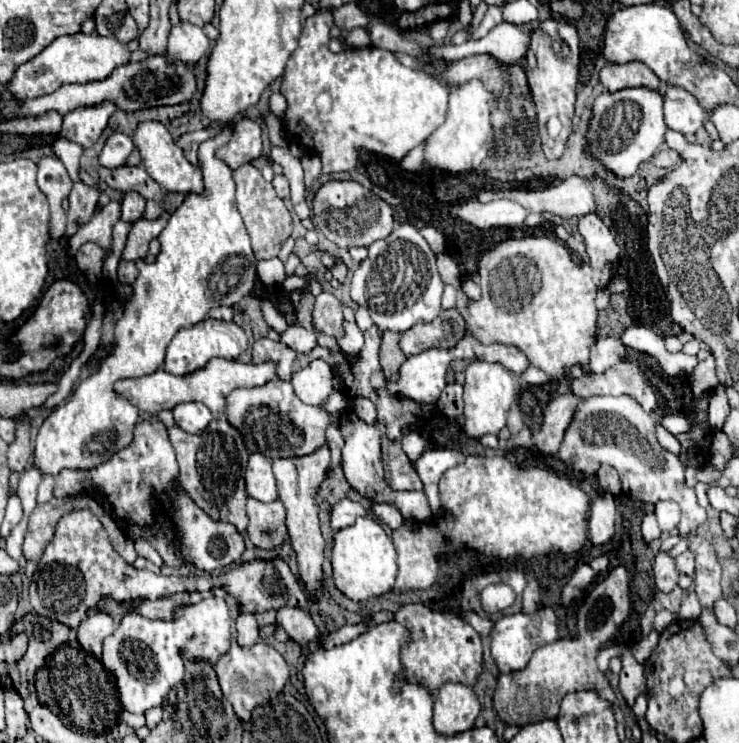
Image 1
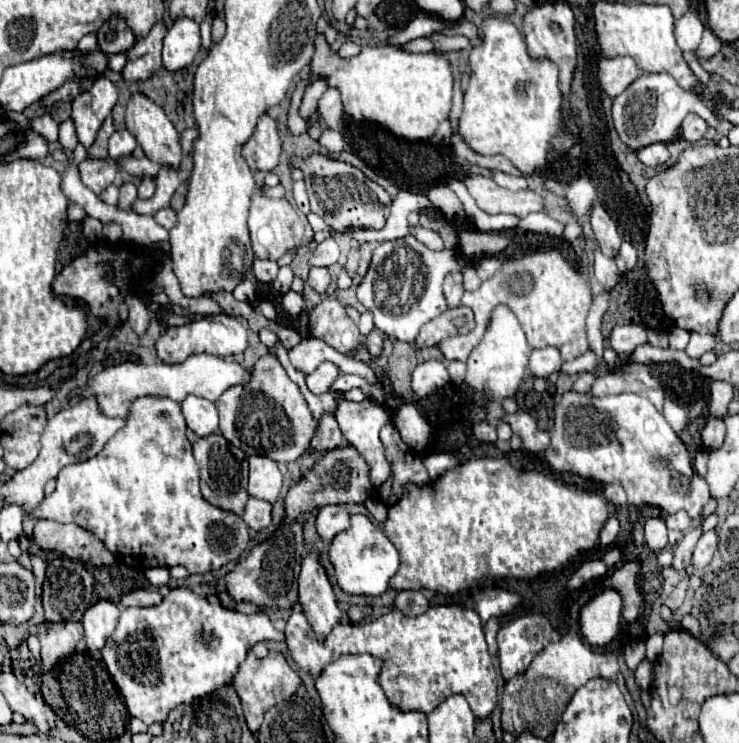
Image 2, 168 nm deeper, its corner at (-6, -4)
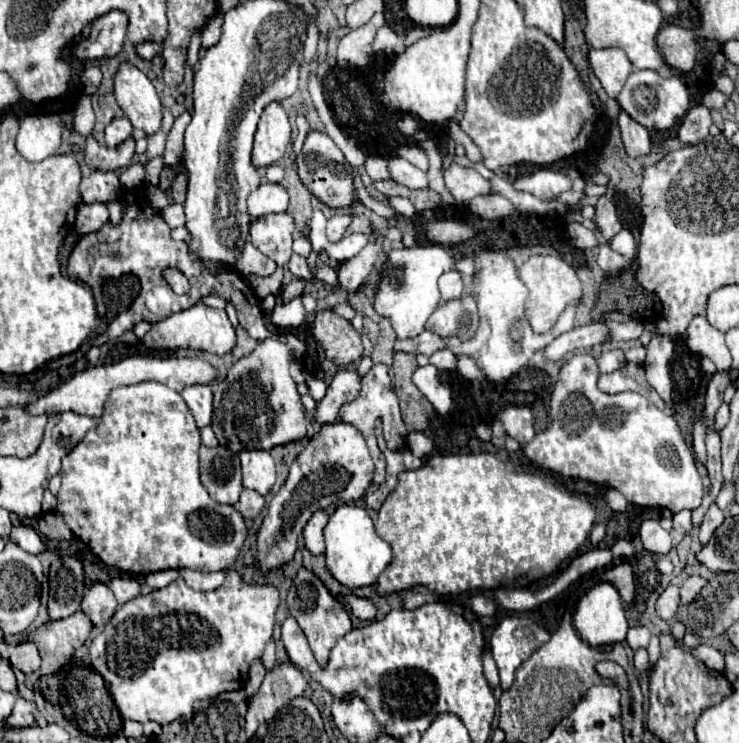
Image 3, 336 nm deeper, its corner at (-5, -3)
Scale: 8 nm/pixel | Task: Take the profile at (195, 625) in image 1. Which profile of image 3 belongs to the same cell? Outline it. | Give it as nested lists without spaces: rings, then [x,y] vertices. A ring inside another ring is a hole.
[[[227,571],[227,581],[221,589],[207,593],[191,589],[179,577],[163,589],[121,605],[105,629],[93,639],[89,651],[91,665],[105,679],[123,719],[165,725],[175,719],[191,717],[195,701],[245,687],[249,665],[263,655],[267,641],[273,637],[277,605],[279,591],[275,587],[249,585],[235,571]]]

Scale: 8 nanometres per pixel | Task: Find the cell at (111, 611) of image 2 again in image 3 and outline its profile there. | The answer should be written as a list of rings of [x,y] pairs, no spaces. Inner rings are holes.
[[[95,583],[89,589],[85,589],[85,597],[81,601],[81,611],[91,619],[95,627],[105,625],[117,609],[117,601],[111,593],[111,589],[103,583]]]

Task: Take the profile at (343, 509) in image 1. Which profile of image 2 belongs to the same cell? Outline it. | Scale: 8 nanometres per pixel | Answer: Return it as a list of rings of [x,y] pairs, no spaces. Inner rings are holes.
[[[322,506],[316,516],[316,532],[320,540],[330,542],[340,530],[348,528],[348,512],[342,506]]]

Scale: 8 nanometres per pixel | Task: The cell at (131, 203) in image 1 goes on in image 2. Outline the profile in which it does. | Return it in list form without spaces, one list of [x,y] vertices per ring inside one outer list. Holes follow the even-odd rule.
[[[142,178],[138,186],[138,198],[150,198],[156,192],[156,182],[154,178]]]

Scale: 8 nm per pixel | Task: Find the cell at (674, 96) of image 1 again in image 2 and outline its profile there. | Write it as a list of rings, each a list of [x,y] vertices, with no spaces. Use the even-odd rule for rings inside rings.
[[[688,114],[682,122],[682,138],[688,142],[700,142],[708,130],[708,124],[698,114]]]

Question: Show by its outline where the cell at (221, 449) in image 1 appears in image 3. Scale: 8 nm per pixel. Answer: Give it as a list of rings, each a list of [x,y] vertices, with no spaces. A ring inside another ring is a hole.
[[[201,447],[201,483],[205,485],[207,493],[217,503],[235,505],[239,501],[239,493],[243,491],[241,485],[241,465],[239,455],[233,453],[229,447]]]

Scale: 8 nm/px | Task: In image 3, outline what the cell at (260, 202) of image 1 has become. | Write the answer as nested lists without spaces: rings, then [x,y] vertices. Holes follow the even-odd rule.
[[[271,213],[251,223],[251,243],[277,265],[285,265],[293,255],[295,219],[289,213]]]

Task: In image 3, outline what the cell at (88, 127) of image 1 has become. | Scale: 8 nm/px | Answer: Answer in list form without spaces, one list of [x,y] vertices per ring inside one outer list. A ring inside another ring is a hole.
[[[143,41],[143,43],[137,45],[137,55],[141,59],[147,59],[149,61],[149,59],[153,59],[159,53],[159,49],[161,49],[159,43],[155,43],[155,41]]]

